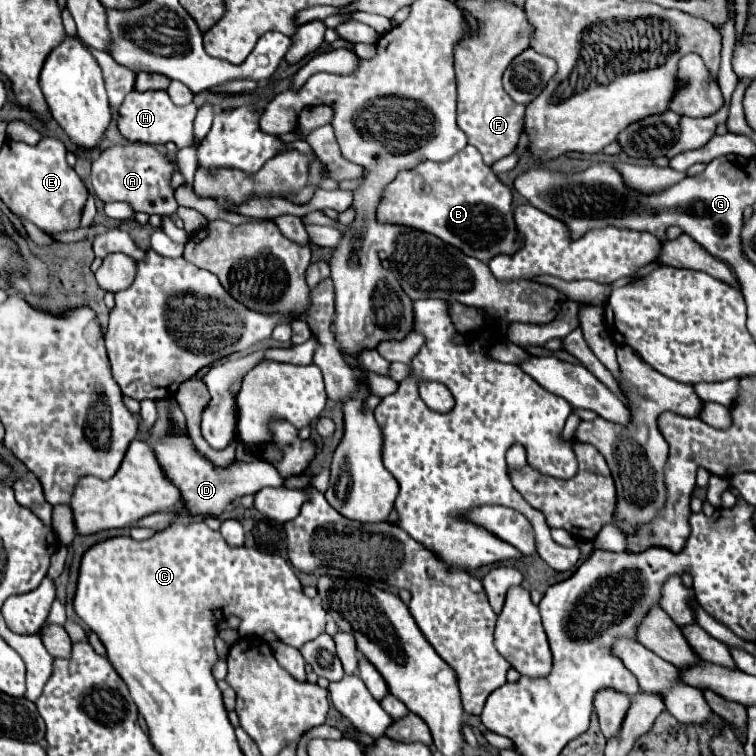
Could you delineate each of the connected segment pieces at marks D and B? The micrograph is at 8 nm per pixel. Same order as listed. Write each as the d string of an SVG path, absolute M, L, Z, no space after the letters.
M175 405L173 409L173 421L181 423L181 429L177 429L175 437L165 439L165 441L157 441L153 443L153 449L157 449L159 455L159 464L163 467L165 475L177 483L181 487L183 493L183 501L187 503L187 511L191 515L221 515L223 509L227 505L231 505L237 497L243 495L253 495L257 493L261 487L281 487L285 483L285 477L277 471L277 467L273 467L267 461L249 461L249 463L235 463L231 469L213 469L203 457L197 455L193 441L187 435L187 427L185 427L185 417L181 413L181 409Z
M467 145L449 161L443 163L425 161L411 171L397 173L397 177L381 193L377 205L377 223L405 225L425 233L433 233L435 237L443 239L445 243L451 243L453 247L465 251L467 255L483 259L483 263L487 263L491 255L513 251L513 247L517 247L517 231L511 213L511 191L497 179L489 165L483 163L481 153L471 145Z

